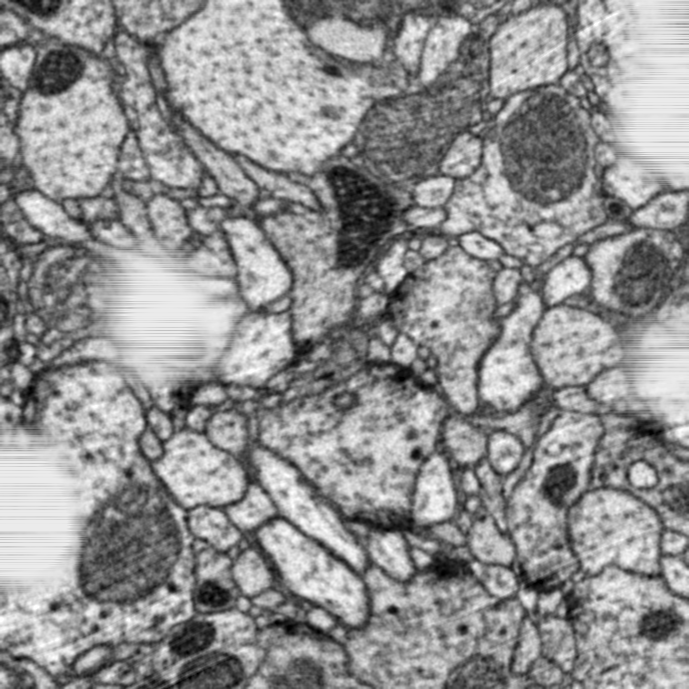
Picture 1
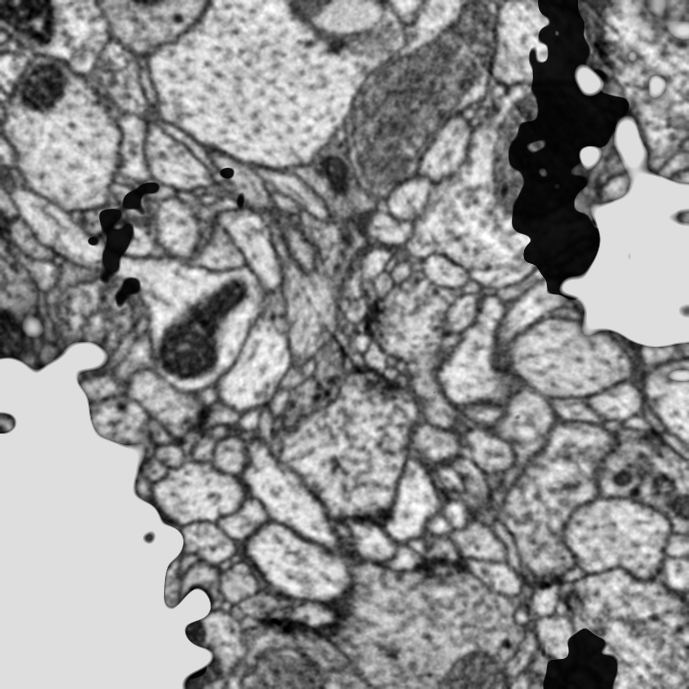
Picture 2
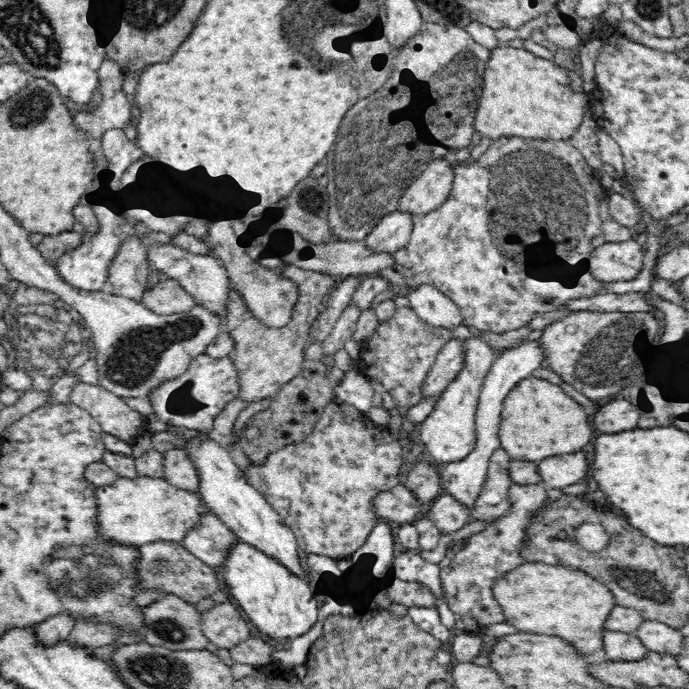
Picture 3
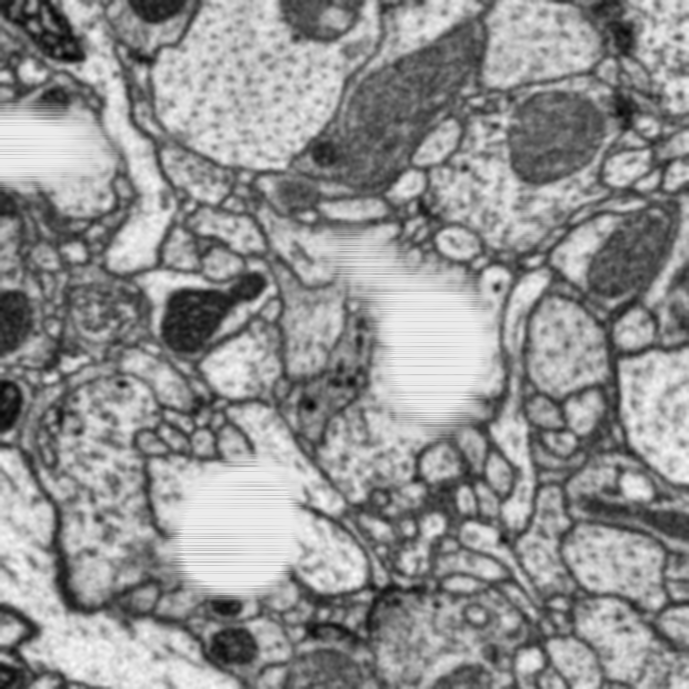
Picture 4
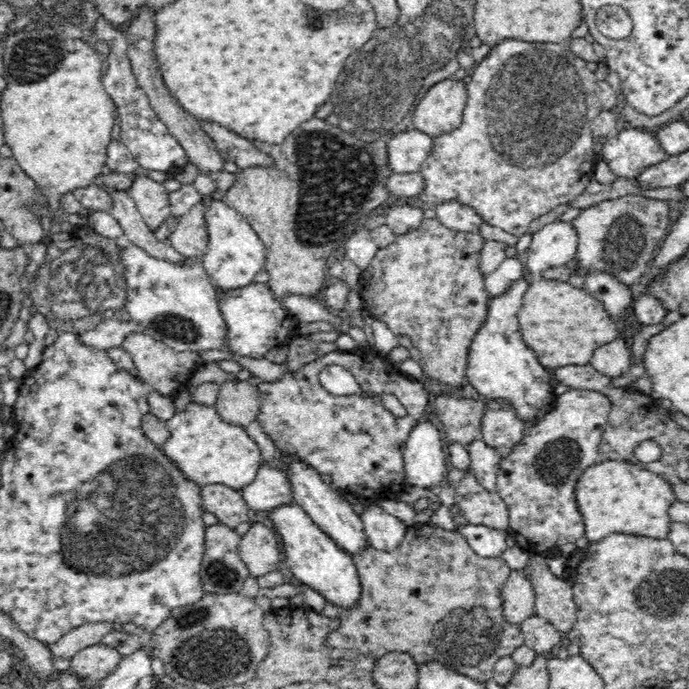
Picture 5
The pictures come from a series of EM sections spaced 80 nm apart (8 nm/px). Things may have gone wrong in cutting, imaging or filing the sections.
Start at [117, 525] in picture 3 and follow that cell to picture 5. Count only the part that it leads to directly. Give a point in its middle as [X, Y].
[210, 451]

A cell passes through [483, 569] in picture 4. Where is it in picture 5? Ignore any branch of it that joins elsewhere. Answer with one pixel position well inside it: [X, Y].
[485, 508]

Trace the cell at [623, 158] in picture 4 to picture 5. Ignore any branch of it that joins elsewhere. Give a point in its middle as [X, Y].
[629, 153]

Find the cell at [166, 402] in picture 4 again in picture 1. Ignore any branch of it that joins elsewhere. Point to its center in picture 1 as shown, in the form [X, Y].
[170, 387]

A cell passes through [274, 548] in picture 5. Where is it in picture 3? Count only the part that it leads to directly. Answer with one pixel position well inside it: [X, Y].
[225, 628]

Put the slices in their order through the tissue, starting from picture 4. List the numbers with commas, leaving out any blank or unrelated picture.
4, 3, 2, 1, 5

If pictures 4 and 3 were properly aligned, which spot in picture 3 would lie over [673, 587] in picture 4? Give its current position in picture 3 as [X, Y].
[605, 638]

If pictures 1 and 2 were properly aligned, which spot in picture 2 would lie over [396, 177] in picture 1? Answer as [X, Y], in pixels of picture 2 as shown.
[379, 171]

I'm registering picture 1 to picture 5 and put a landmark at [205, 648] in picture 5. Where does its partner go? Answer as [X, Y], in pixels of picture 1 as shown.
[201, 667]

